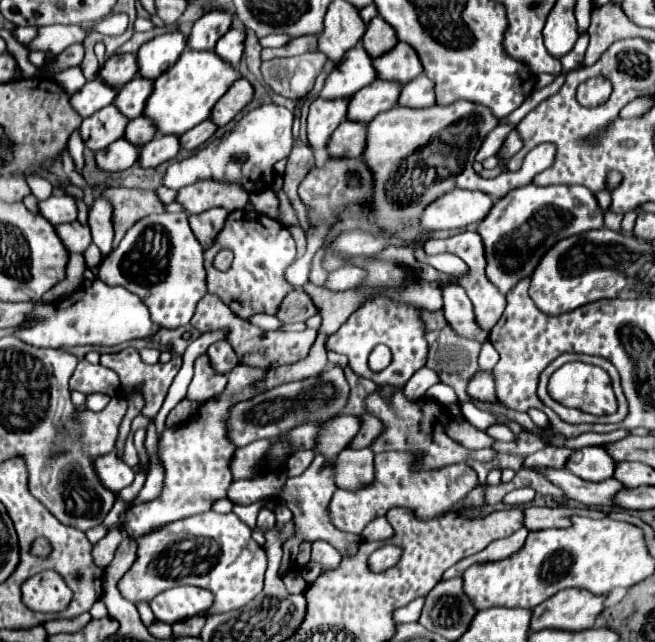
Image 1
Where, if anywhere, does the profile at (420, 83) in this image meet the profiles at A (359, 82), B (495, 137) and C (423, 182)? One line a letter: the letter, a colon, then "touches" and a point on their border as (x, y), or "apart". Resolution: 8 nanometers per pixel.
A: apart
B: apart
C: touches (415, 107)

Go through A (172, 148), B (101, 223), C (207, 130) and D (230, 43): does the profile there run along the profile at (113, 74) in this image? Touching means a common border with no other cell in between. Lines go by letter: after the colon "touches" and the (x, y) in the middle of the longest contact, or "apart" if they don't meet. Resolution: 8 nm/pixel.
A: apart
B: apart
C: apart
D: apart

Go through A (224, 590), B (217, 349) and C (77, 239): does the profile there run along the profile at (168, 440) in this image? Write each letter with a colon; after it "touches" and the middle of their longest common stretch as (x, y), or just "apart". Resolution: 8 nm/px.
A: touches (174, 521)
B: touches (232, 368)
C: apart

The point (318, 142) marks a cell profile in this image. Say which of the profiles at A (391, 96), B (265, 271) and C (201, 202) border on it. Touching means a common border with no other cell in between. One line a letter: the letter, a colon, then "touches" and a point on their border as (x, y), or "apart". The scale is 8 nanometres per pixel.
A: touches (347, 106)
B: apart
C: apart

